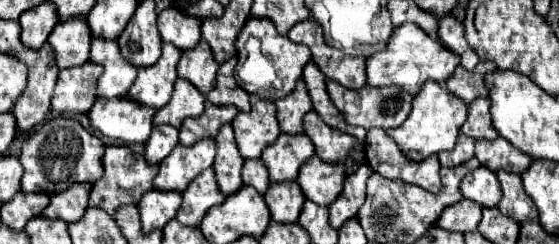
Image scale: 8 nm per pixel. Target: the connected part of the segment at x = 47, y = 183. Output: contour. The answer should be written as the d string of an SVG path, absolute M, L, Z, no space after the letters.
M66 116L50 118L22 144L20 152L20 162L24 166L22 192L58 194L76 182L94 184L104 174L102 156L104 156L102 140L88 132L78 120Z

